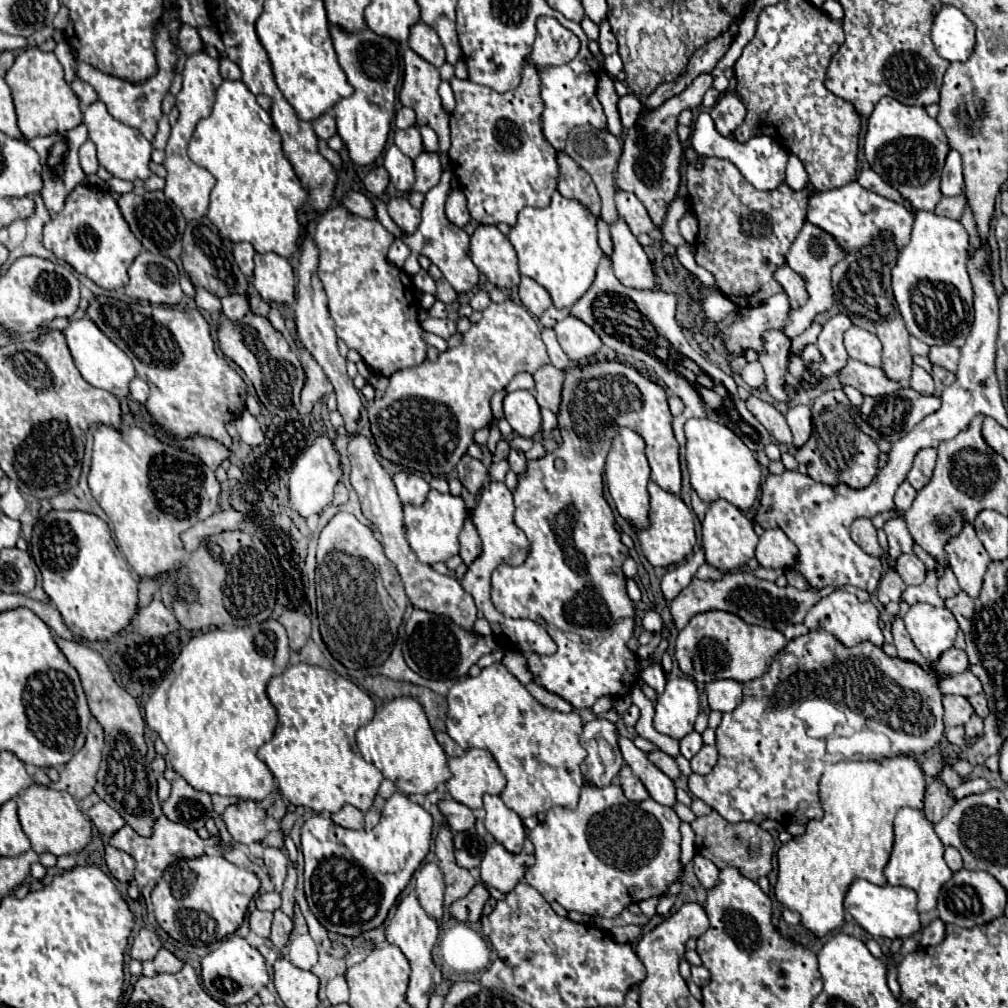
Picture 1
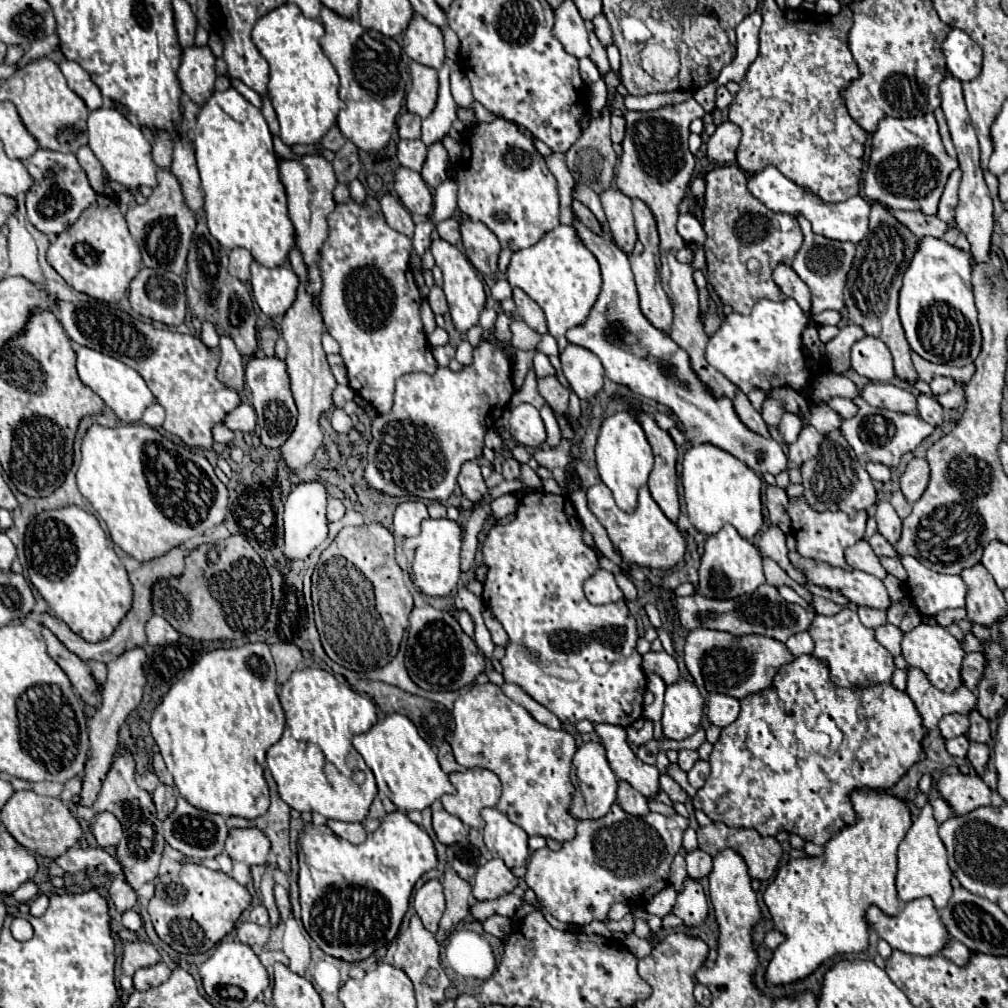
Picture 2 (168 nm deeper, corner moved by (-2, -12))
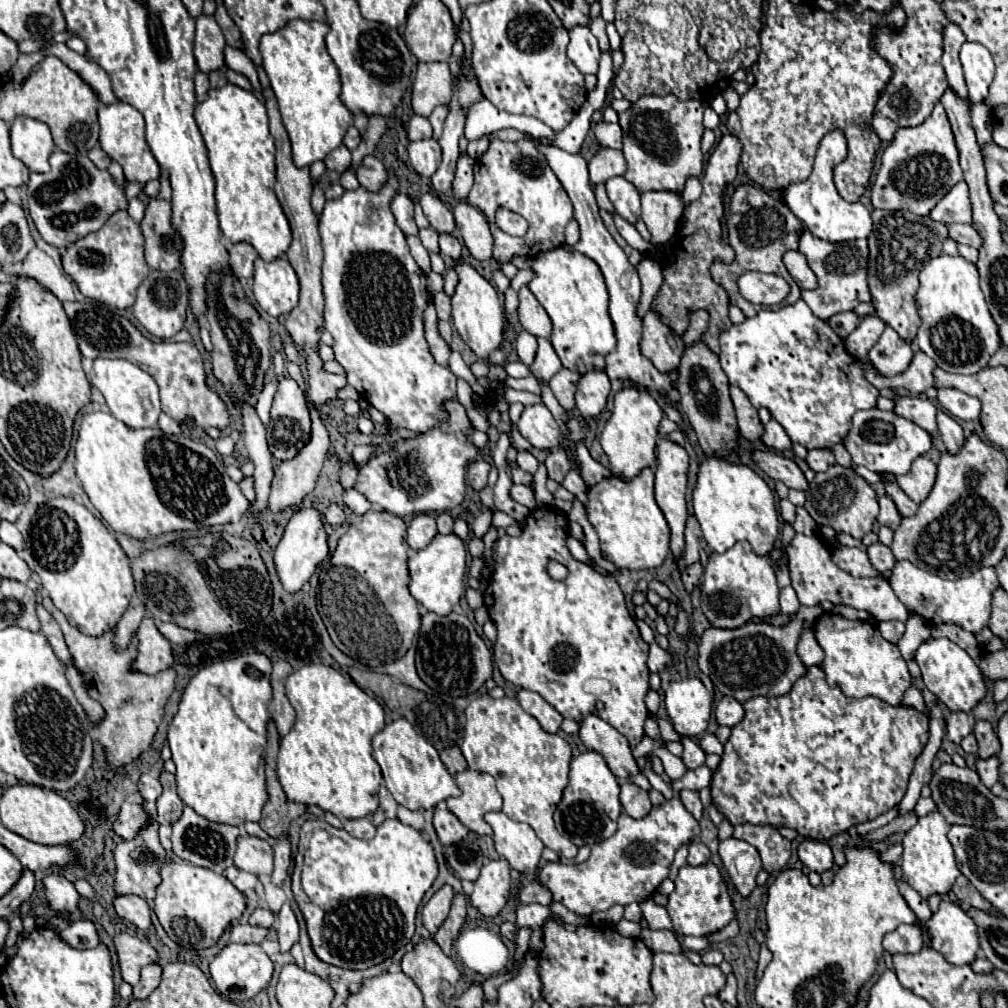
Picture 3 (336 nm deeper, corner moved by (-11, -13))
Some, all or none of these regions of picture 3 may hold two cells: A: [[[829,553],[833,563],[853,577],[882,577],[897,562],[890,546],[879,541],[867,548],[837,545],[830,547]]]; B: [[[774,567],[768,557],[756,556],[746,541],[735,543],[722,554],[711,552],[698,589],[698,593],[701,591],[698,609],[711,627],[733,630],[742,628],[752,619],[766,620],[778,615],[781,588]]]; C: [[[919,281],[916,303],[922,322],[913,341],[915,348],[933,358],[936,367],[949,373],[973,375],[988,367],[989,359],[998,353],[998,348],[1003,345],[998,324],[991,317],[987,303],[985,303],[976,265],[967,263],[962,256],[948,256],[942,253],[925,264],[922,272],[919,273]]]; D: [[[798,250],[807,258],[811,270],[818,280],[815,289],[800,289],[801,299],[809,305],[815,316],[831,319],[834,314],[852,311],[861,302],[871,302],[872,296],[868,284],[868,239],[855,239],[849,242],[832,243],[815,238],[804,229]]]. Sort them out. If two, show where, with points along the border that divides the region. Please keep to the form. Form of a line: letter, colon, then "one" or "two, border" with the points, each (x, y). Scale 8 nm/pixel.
A: two, border (865, 548), (871, 565), (881, 573)
B: one
C: one
D: one

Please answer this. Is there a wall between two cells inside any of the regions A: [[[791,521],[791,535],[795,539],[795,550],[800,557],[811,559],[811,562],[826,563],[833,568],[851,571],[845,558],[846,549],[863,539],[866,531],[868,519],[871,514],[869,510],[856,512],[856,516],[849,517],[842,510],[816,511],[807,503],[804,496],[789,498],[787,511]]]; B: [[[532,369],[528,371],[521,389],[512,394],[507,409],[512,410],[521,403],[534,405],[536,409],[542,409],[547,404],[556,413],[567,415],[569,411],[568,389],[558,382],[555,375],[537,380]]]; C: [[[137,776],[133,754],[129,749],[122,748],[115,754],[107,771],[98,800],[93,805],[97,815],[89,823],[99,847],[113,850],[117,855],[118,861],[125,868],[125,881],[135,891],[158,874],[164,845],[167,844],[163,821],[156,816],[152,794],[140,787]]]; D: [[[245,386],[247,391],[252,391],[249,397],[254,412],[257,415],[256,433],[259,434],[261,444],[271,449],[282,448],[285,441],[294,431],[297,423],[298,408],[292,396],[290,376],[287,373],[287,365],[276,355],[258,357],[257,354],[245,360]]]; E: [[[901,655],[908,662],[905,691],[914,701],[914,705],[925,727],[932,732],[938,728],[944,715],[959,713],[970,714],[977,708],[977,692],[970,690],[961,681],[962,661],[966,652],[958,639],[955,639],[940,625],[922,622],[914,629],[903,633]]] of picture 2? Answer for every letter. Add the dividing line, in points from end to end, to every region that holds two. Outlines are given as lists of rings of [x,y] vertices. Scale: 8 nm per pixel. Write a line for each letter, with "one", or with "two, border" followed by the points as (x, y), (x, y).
A: one
B: two, border (537, 380), (536, 390), (546, 403)
C: two, border (97, 812), (109, 812), (121, 825), (122, 835), (113, 849)
D: one
E: two, border (909, 666), (916, 666), (935, 686), (944, 690), (951, 690), (961, 684)

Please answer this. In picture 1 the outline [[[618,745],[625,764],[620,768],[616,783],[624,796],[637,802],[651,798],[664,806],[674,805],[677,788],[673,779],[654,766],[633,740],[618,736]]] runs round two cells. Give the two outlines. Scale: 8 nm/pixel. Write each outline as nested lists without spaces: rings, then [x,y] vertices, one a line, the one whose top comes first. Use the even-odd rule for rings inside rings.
[[[618,736],[618,745],[625,765],[628,765],[632,773],[642,781],[650,798],[664,806],[674,805],[677,802],[677,788],[673,779],[654,766],[648,759],[648,755],[634,745],[633,740]]]
[[[623,764],[620,768],[616,783],[620,785],[620,788],[624,792],[624,796],[632,801],[641,802],[650,798],[650,794],[648,794],[646,787],[644,787],[642,781],[632,773],[628,765]]]

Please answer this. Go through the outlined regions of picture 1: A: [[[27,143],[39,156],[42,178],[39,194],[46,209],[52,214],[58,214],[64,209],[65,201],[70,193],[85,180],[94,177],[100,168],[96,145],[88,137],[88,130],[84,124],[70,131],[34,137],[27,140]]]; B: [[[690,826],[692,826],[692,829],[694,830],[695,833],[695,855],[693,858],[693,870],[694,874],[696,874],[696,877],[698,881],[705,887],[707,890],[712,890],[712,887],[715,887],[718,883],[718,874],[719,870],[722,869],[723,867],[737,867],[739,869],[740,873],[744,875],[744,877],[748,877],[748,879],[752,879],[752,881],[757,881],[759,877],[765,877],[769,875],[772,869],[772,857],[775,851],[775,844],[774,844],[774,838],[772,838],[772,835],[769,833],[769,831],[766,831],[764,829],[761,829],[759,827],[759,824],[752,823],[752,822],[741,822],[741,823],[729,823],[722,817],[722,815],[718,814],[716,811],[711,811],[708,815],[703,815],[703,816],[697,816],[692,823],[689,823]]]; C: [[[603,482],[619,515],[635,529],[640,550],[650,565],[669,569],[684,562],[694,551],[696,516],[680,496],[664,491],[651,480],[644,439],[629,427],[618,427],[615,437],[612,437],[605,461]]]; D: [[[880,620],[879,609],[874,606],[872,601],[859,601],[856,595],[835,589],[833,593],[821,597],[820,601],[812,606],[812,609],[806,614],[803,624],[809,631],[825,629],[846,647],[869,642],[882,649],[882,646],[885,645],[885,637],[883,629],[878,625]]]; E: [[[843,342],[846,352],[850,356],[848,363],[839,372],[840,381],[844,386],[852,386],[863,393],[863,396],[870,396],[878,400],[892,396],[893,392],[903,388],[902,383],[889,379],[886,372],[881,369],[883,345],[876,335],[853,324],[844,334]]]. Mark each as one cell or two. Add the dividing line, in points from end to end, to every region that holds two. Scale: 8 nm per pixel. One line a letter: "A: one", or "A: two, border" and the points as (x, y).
A: two, border (88, 137), (78, 147), (78, 161), (83, 171), (89, 177)
B: two, border (695, 853), (699, 852), (719, 869)
C: two, border (651, 480), (646, 486), (649, 498), (648, 522), (644, 527), (637, 527), (635, 529)
D: one
E: two, border (850, 358), (865, 362), (880, 367)

